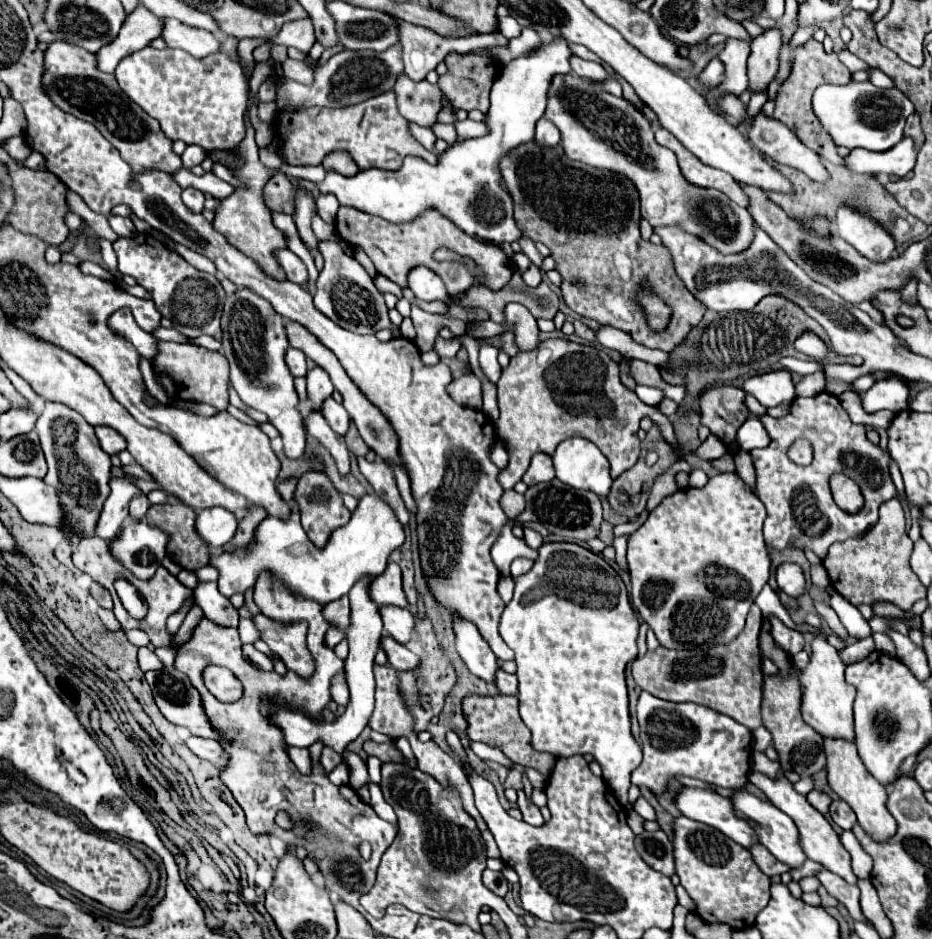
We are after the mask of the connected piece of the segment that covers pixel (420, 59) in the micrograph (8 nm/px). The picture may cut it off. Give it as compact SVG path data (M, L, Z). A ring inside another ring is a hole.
M399 21L399 23L401 23L401 47L403 47L405 73L407 73L411 79L415 79L415 81L425 79L425 75L427 75L429 71L433 71L433 69L437 67L437 63L441 63L443 57L445 57L447 53L451 53L451 51L469 53L469 51L473 51L473 49L503 46L508 43L508 39L499 33L499 31L490 34L473 35L471 37L465 37L465 39L447 39L447 37L437 35L437 33L431 31L431 29L417 27L417 25L411 25L411 23L405 23L405 21Z

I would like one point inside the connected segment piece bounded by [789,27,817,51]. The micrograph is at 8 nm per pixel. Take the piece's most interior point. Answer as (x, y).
(801, 35)

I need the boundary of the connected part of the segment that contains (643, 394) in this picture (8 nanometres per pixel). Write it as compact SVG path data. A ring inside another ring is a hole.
M637 385L635 387L635 393L637 393L637 397L643 401L643 403L647 403L647 405L659 405L659 401L663 399L663 395L661 395L661 391L657 391L657 389L653 389L653 387L645 387L645 385Z

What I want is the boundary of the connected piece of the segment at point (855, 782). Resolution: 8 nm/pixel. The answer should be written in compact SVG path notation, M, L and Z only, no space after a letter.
M825 739L825 755L827 755L827 779L831 789L851 805L851 809L857 815L857 823L867 831L867 835L877 841L885 843L897 833L897 821L887 809L887 789L869 775L867 767L863 765L855 743L849 741L835 741L835 739Z

